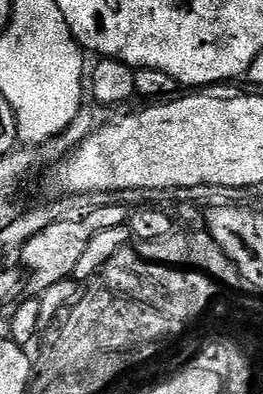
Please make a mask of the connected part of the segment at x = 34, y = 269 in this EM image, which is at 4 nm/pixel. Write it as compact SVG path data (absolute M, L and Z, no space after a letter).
M125 206L98 208L88 212L81 221L62 221L61 224L51 224L42 232L37 232L21 248L21 269L28 275L28 290L31 295L40 296L52 284L60 284L73 279L74 269L80 260L80 255L88 249L88 243L96 232L105 232L107 228L125 226L128 222L128 210Z

